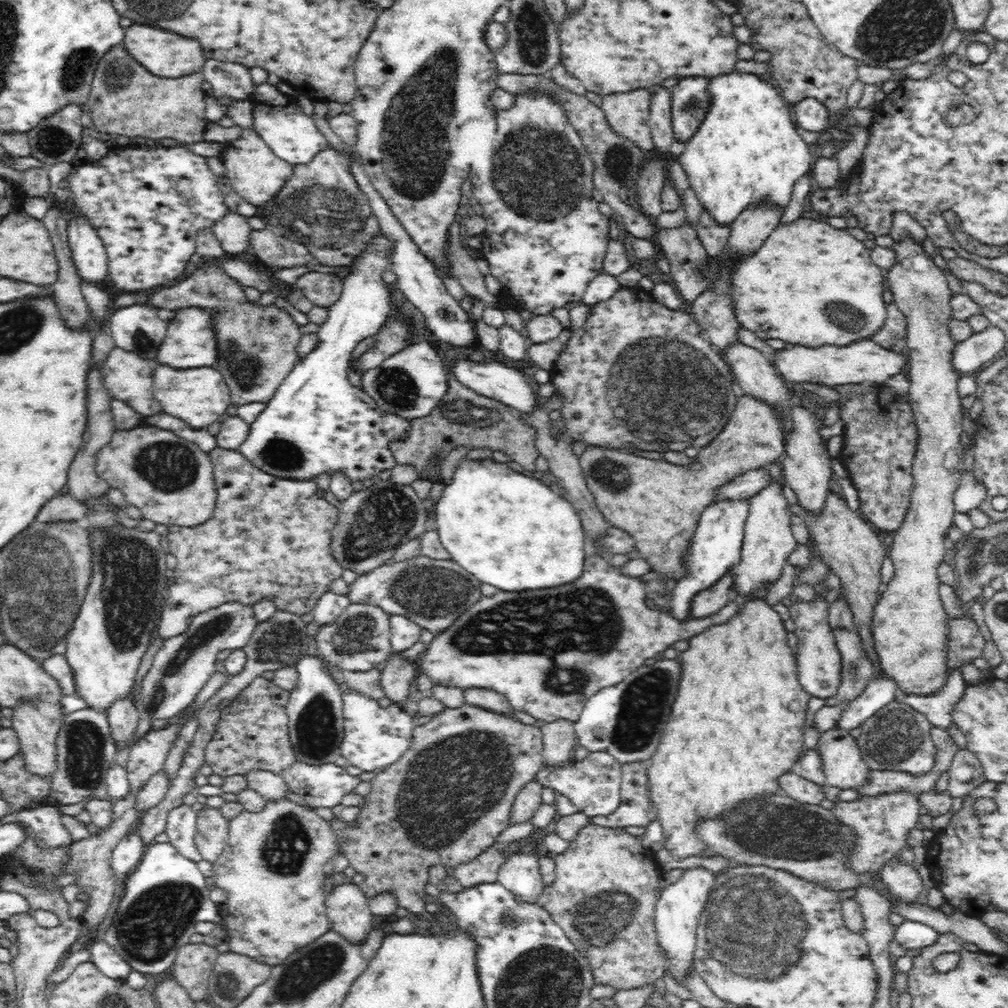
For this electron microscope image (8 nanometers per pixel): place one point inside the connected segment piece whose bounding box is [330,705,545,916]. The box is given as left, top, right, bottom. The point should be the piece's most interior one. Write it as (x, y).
(445, 801)

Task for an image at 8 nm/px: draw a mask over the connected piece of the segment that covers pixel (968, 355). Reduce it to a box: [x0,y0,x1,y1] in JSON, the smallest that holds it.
[952,325,1007,372]

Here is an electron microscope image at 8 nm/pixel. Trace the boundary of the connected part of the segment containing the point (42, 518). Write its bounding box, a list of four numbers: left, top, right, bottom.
[35,493,85,522]

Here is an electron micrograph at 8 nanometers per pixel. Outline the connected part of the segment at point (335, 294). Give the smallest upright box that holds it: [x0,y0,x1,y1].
[295,270,343,308]

